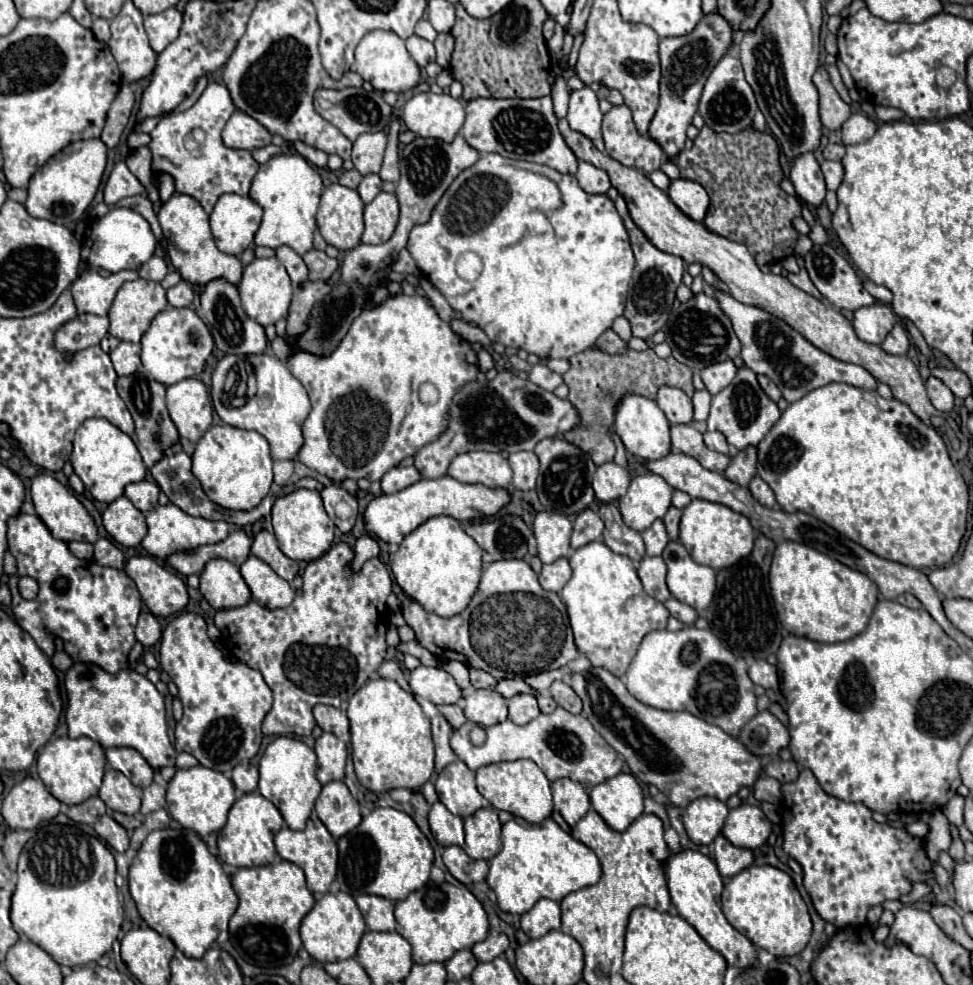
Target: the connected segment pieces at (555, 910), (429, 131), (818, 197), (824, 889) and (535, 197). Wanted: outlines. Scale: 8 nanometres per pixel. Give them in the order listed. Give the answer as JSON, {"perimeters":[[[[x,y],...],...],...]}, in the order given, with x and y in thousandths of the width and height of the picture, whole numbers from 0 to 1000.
{"perimeters":[[[[555,913],[543,927],[536,929],[534,939],[547,953],[553,953],[567,943],[576,943],[576,919],[567,913]]],[[[430,94],[417,103],[413,121],[432,139],[465,143],[477,127],[477,107],[458,94]]],[[[837,155],[818,157],[814,170],[812,170],[812,186],[816,188],[816,194],[835,210],[841,210],[847,204],[849,198],[849,186],[843,174],[843,168],[837,159]]],[[[824,781],[822,789],[814,795],[804,797],[806,805],[806,864],[824,878],[826,882],[826,903],[830,905],[841,929],[857,937],[859,941],[888,939],[894,921],[904,919],[911,913],[923,913],[935,907],[937,896],[958,890],[958,876],[948,862],[948,852],[933,848],[929,842],[915,840],[913,836],[900,836],[896,823],[886,815],[869,815],[851,807],[835,787],[835,783]]],[[[495,155],[493,161],[477,172],[465,188],[458,192],[454,202],[448,206],[442,222],[434,228],[425,228],[421,235],[421,243],[417,253],[425,261],[430,273],[434,279],[456,299],[456,304],[462,308],[467,316],[473,316],[479,326],[491,328],[491,332],[506,344],[520,352],[539,354],[541,358],[549,358],[553,362],[565,364],[565,362],[588,362],[596,356],[602,356],[613,348],[613,344],[629,332],[631,324],[641,318],[643,310],[643,297],[645,297],[645,285],[650,281],[654,263],[650,259],[650,251],[645,247],[645,237],[641,230],[639,220],[635,218],[631,204],[625,198],[606,198],[594,190],[594,184],[590,178],[578,178],[561,168],[545,165],[539,162],[520,161],[512,155]]]]}

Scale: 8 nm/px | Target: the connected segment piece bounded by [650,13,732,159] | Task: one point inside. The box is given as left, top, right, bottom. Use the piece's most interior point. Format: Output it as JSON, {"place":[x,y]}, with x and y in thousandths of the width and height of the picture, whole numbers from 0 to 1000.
{"place":[706,62]}

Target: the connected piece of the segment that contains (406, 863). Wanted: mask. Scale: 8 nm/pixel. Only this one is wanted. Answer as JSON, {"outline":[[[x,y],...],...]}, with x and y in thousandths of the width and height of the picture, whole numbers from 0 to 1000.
{"outline":[[[386,819],[364,844],[347,852],[347,862],[349,876],[345,894],[349,896],[349,905],[362,911],[378,907],[411,915],[438,898],[446,874],[446,864],[423,829],[403,819]]]}

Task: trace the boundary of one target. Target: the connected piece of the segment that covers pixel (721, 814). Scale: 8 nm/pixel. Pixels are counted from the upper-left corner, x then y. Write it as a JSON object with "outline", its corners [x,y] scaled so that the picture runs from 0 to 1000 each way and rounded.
{"outline":[[[721,809],[711,813],[703,825],[703,840],[707,850],[715,858],[732,856],[734,850],[742,844],[746,827],[748,827],[746,815],[738,811]]]}

